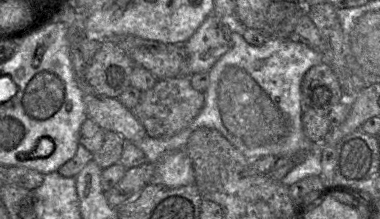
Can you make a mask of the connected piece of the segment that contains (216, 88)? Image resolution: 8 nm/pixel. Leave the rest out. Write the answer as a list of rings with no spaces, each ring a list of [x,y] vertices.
[[[237,18],[230,20],[233,24],[231,34],[232,47],[208,71],[210,83],[205,93],[205,104],[193,122],[180,133],[169,138],[152,138],[145,136],[139,141],[127,141],[136,144],[145,154],[146,161],[155,164],[168,152],[183,150],[190,135],[201,127],[219,131],[234,147],[249,160],[257,160],[266,155],[277,158],[301,156],[300,162],[288,172],[281,183],[290,186],[308,176],[321,174],[321,148],[307,138],[302,124],[301,82],[306,72],[323,62],[323,54],[300,42],[287,38],[268,37],[262,46],[252,46],[242,35],[244,27]]]

